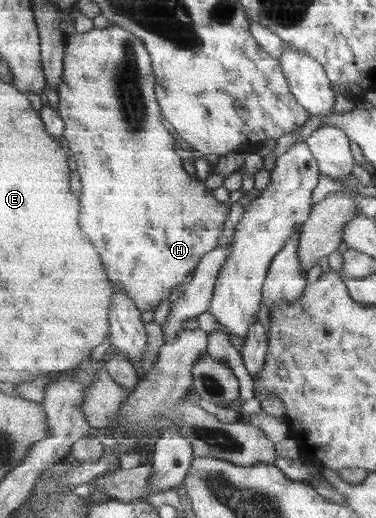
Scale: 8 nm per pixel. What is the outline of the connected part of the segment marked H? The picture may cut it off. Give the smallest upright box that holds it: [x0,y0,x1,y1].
[57,25,229,312]

